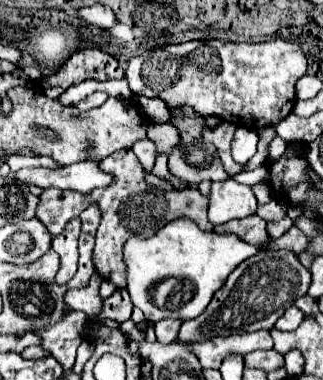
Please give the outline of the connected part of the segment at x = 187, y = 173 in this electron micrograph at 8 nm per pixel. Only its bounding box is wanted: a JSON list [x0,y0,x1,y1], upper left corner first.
[169,139,229,183]

